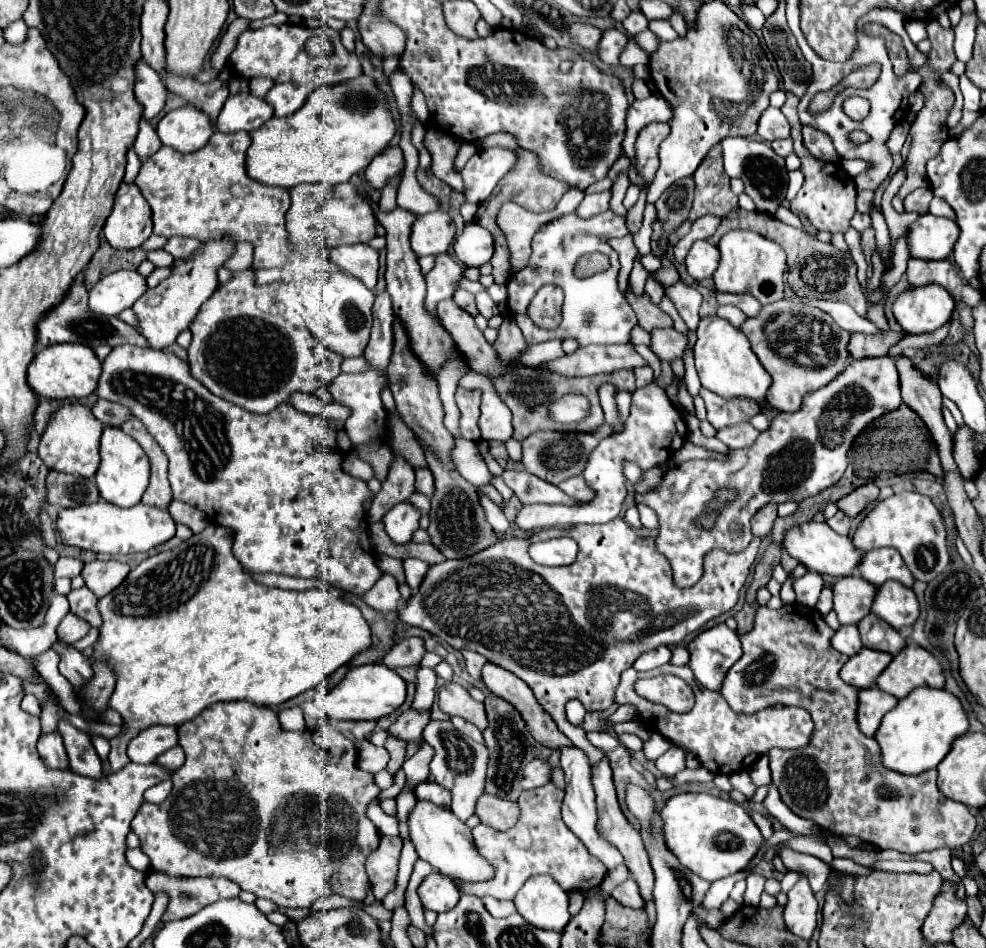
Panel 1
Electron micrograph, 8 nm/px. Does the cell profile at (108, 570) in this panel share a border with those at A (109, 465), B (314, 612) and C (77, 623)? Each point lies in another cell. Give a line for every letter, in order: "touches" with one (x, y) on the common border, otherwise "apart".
A: apart
B: touches (118, 585)
C: apart

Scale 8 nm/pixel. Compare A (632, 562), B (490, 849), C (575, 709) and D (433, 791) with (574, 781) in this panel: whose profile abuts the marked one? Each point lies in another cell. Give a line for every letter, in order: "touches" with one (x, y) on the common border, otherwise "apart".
A: touches (583, 751)
B: touches (577, 835)
C: apart
D: apart

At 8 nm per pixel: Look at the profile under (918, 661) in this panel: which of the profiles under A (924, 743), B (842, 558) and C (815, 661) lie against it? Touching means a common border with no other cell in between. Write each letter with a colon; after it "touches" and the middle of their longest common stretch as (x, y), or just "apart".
A: touches (921, 686)
B: apart
C: apart

